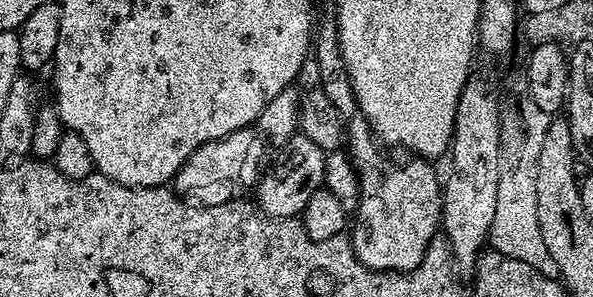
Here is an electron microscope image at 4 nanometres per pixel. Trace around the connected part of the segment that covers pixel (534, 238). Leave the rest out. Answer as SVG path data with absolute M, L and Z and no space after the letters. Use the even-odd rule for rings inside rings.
M522 101L518 107L509 106L501 112L501 172L495 201L495 221L491 221L488 246L501 255L531 265L539 273L557 275L557 266L547 253L543 233L539 233L539 213L535 201L535 177L539 177L539 152L543 137L549 132L550 116L539 105Z

